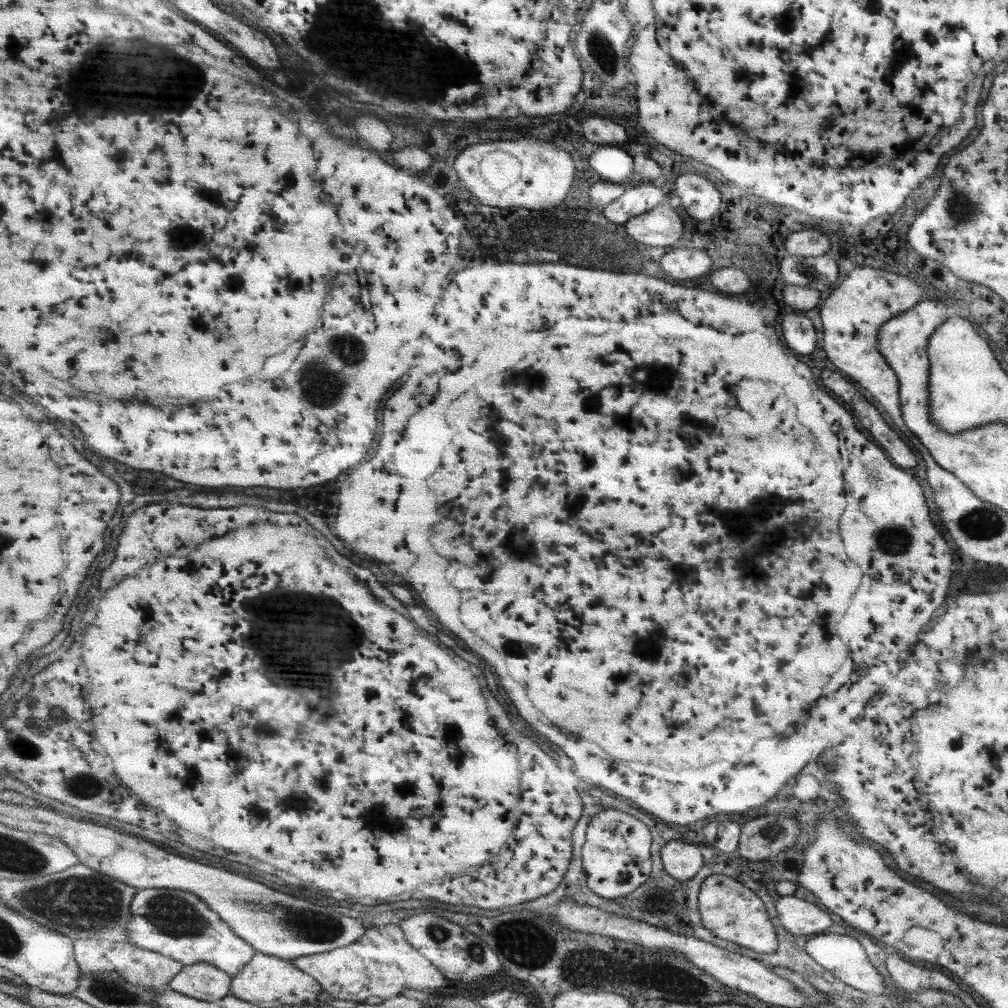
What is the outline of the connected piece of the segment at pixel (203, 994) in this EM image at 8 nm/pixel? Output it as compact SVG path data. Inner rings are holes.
M206 963L184 966L170 983L170 988L197 1000L216 1003L232 988L231 974Z

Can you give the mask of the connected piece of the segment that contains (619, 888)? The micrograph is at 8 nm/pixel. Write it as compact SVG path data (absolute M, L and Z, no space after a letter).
M605 810L603 814L597 814L587 830L587 844L583 850L589 888L603 898L629 896L635 892L652 878L651 842L651 830L641 820L619 810Z

